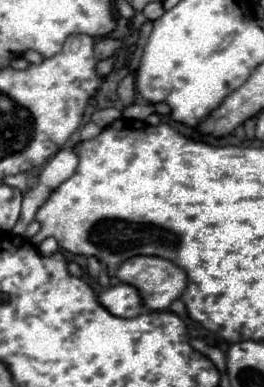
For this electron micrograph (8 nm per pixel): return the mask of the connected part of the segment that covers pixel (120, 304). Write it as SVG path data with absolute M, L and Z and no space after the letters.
M116 284L100 294L100 304L120 318L134 318L144 312L140 292L130 284Z

